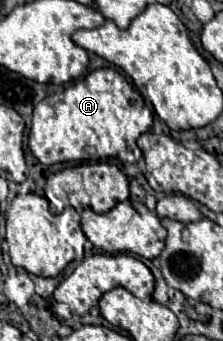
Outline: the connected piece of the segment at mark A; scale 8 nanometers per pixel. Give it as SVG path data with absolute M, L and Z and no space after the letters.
M98 68L68 86L62 94L50 94L34 106L28 148L48 166L58 162L96 162L100 158L136 162L136 140L150 128L152 112L140 92L118 70Z

